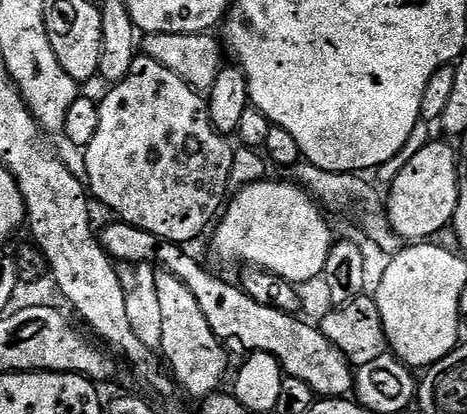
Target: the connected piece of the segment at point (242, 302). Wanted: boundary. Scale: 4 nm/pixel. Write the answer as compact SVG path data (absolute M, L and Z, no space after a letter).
M123 222L111 223L105 226L104 232L102 228L99 237L113 261L157 264L155 266L157 269L174 274L174 278L186 282L190 294L198 298L198 306L202 306L206 314L206 322L210 322L210 330L214 330L214 334L222 342L237 340L248 352L274 354L274 358L278 358L278 362L284 368L285 377L293 376L306 382L306 386L310 386L317 397L344 398L353 391L353 365L348 363L342 350L338 350L338 346L328 341L315 323L307 324L306 321L300 320L299 315L292 315L283 312L282 309L271 308L254 301L250 298L250 294L244 292L233 281L232 285L230 281L207 272L188 253L189 249L185 245L163 240L146 230Z

